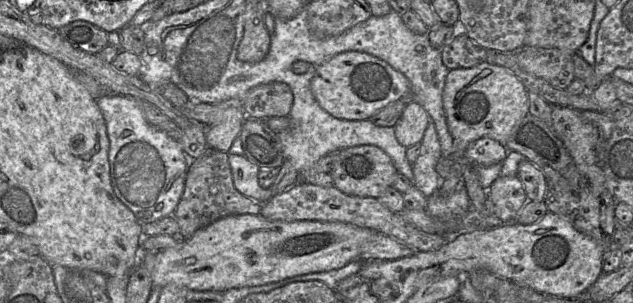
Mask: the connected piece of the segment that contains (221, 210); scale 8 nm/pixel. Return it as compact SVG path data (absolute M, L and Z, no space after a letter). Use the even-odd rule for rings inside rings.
M208 147L204 153L189 162L185 187L173 216L179 225L179 236L191 237L218 219L241 214L260 214L262 205L241 194L233 184L229 153Z

